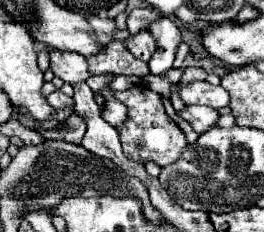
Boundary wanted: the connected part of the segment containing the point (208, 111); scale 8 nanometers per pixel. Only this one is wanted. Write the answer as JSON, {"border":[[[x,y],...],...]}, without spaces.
{"border":[[[185,106],[179,112],[179,116],[183,120],[187,120],[197,134],[207,132],[217,122],[217,118],[219,118],[219,114],[213,108],[205,108],[205,106]]]}

